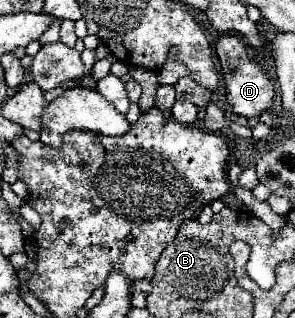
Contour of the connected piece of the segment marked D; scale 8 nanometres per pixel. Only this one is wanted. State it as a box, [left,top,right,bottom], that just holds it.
[215,34,275,118]

